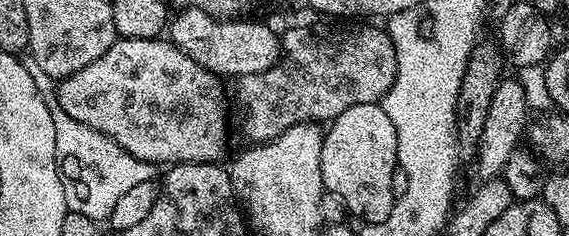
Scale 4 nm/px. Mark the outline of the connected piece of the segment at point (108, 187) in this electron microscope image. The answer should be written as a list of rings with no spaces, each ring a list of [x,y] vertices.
[[[27,55],[22,58],[25,71],[29,71],[33,83],[37,83],[37,91],[41,99],[53,115],[53,131],[55,132],[55,162],[59,164],[61,187],[65,191],[65,203],[72,213],[80,213],[92,219],[110,218],[113,207],[125,191],[130,191],[137,183],[152,180],[152,162],[142,161],[129,151],[121,148],[113,139],[99,133],[93,127],[65,115],[59,108],[56,82],[37,64],[37,59]]]

